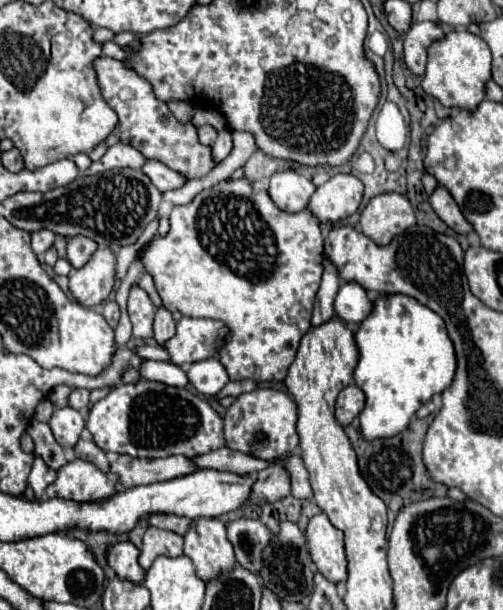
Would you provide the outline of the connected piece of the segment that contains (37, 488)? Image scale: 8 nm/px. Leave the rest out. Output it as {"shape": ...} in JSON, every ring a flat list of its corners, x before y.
{"shape":[[40,457,34,459,34,465,32,465,32,471,30,471,30,477,28,477,28,483,36,495,36,499,42,499,44,491,48,485,52,485,56,481,56,471,52,471,50,467,44,465,44,461]]}

